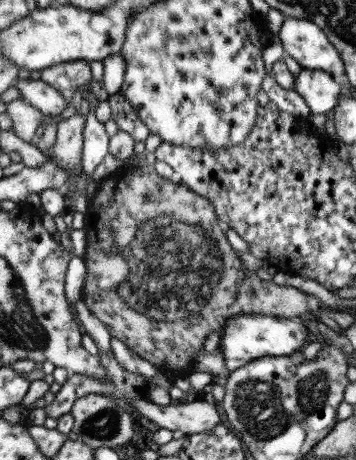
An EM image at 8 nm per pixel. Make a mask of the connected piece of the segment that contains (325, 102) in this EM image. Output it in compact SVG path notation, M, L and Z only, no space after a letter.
M301 69L293 81L293 90L302 97L309 113L323 113L333 108L340 88L333 77L319 69Z

